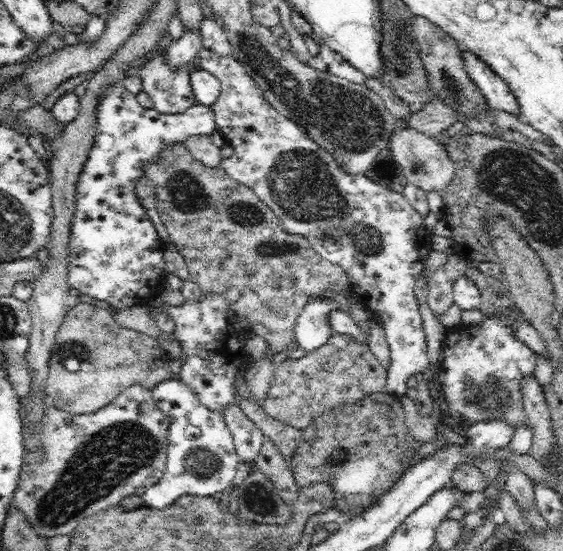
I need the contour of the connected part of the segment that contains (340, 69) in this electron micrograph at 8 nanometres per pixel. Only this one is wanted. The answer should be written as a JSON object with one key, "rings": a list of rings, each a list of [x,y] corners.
{"rings":[[[327,44],[320,45],[320,51],[306,62],[307,65],[319,71],[330,73],[340,78],[345,78],[351,83],[365,83],[366,75],[336,52],[333,52]]]}

